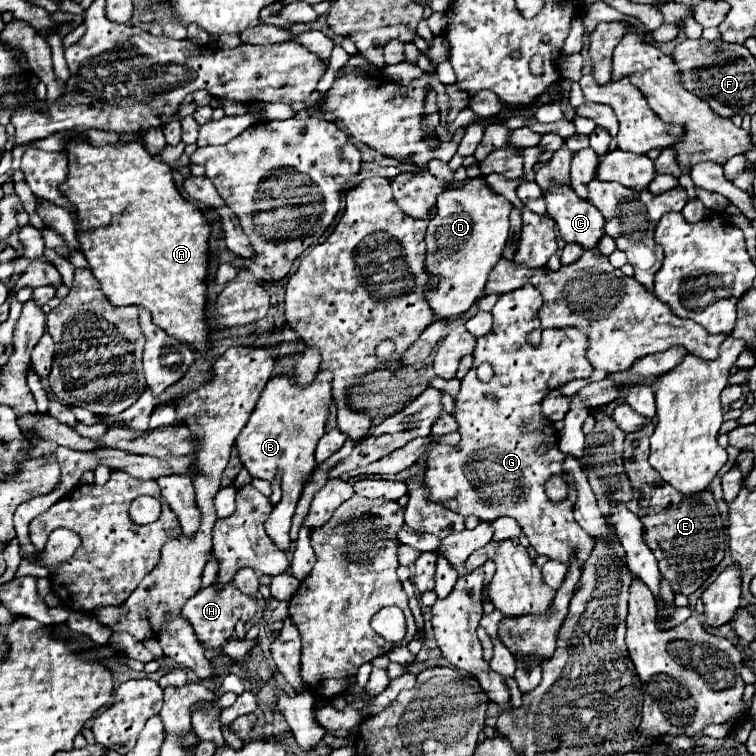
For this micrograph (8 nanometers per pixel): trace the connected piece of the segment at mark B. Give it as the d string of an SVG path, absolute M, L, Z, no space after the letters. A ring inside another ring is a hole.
M281 374L273 376L265 390L261 392L261 398L247 422L247 426L241 430L237 438L237 450L243 460L243 466L249 470L253 478L273 480L277 474L283 476L281 490L283 498L273 508L269 518L265 520L265 530L269 538L277 544L279 550L287 552L291 548L289 528L291 528L291 516L295 512L297 500L301 496L301 490L305 486L305 476L313 472L315 462L315 446L319 438L325 434L325 422L329 414L331 404L331 376L321 380L317 376L315 382L309 386L299 386L293 376Z

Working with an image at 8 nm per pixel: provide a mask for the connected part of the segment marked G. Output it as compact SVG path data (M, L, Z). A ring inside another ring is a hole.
M525 284L523 288L517 288L513 292L501 294L499 302L493 308L493 328L489 334L477 338L477 346L473 352L473 368L467 372L467 376L461 380L461 392L455 398L455 420L459 424L457 432L461 434L461 442L457 446L447 444L435 444L427 454L427 468L423 482L429 488L429 500L437 502L461 516L477 516L481 522L493 522L501 516L509 516L517 520L519 528L529 538L529 544L547 558L557 558L565 564L569 564L571 556L577 558L579 568L585 566L585 560L589 558L595 540L581 530L581 526L573 518L573 506L577 502L577 488L573 478L569 482L569 498L555 504L547 500L545 496L545 482L549 476L559 474L565 476L563 460L565 454L559 450L559 432L541 414L541 398L549 394L549 390L555 390L571 380L577 378L589 378L593 374L593 366L587 360L585 350L589 348L589 342L585 334L577 328L549 328L541 332L541 344L533 346L527 340L527 334L539 328L537 312L543 306L541 294L531 286ZM489 362L493 366L493 380L483 384L477 378L477 366Z

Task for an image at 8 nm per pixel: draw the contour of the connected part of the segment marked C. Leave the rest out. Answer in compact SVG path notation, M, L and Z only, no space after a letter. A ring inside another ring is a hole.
M553 186L545 192L547 214L559 228L559 238L567 244L579 244L583 250L597 248L603 238L605 218L587 200L573 194L571 186Z

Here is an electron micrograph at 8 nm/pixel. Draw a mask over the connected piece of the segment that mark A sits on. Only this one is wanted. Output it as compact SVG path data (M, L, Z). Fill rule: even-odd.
M83 138L67 142L69 178L61 184L61 192L73 202L79 224L81 252L85 254L91 272L101 282L101 288L113 306L145 306L153 322L177 342L197 350L209 350L209 326L205 322L207 302L207 268L209 268L209 234L211 226L203 212L187 202L175 188L171 166L161 158L151 156L143 144L127 142L121 146L95 148Z

